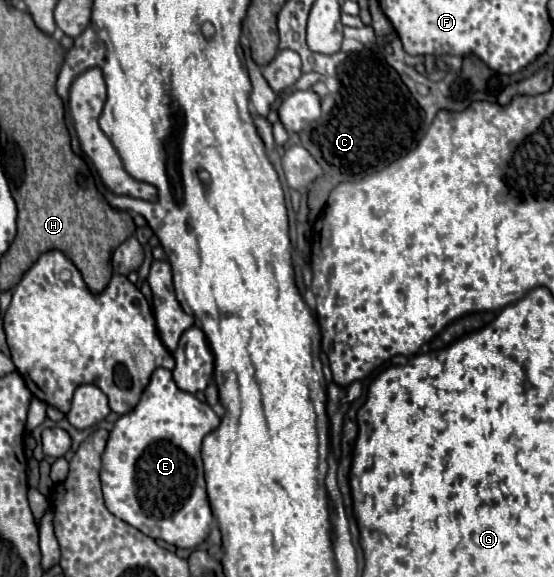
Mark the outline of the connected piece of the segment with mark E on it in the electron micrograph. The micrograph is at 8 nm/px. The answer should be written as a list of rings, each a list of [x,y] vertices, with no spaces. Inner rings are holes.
[[[156,368],[140,402],[116,420],[108,436],[100,470],[106,508],[146,536],[162,538],[178,548],[200,546],[212,522],[200,444],[216,424],[220,418],[206,402],[176,388],[170,370]]]

